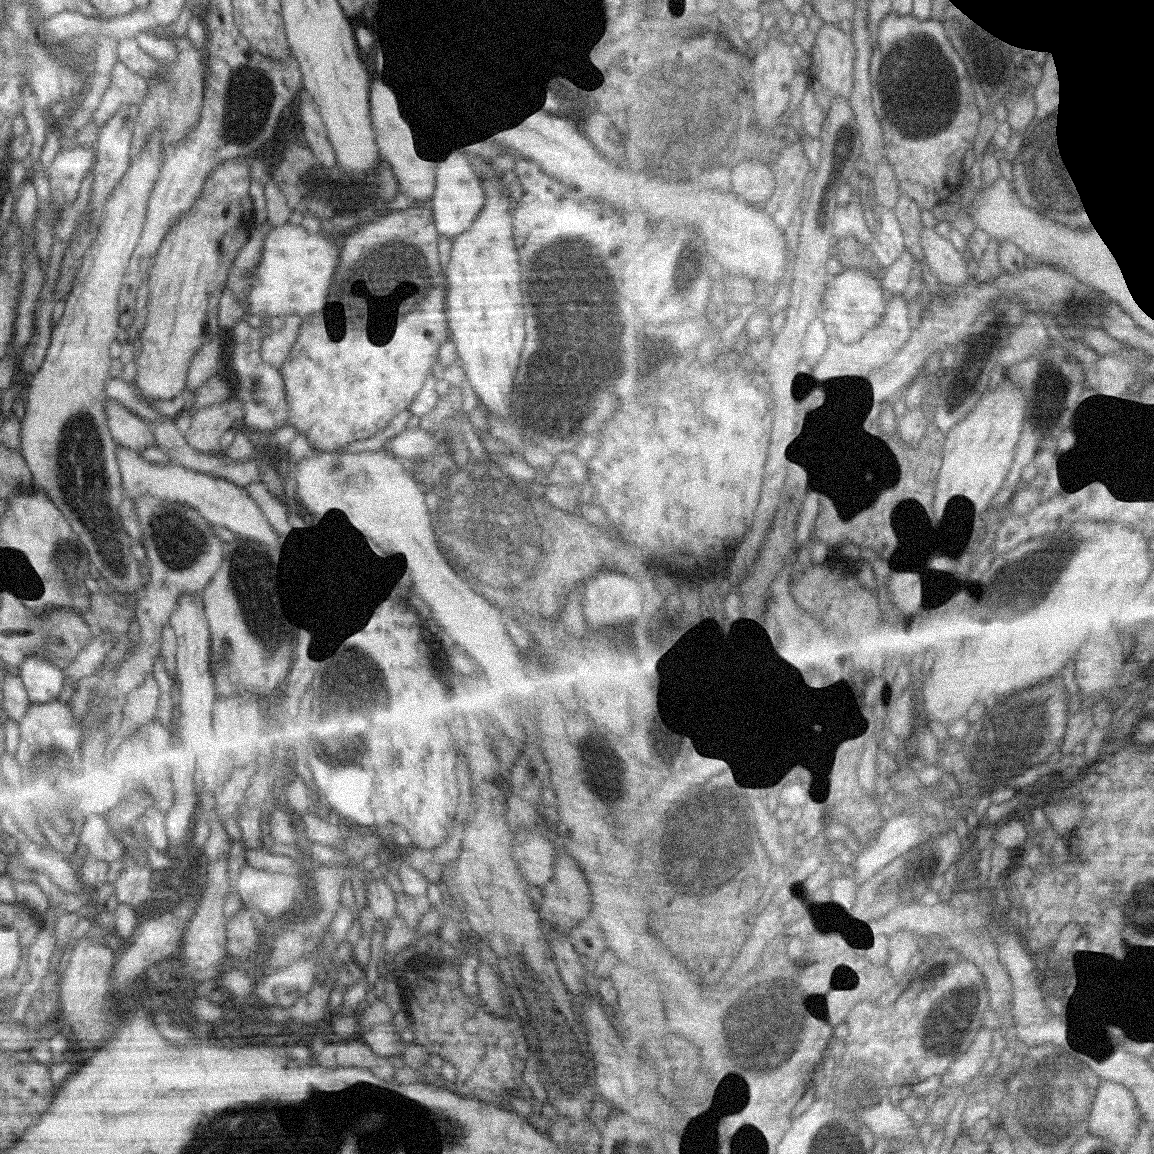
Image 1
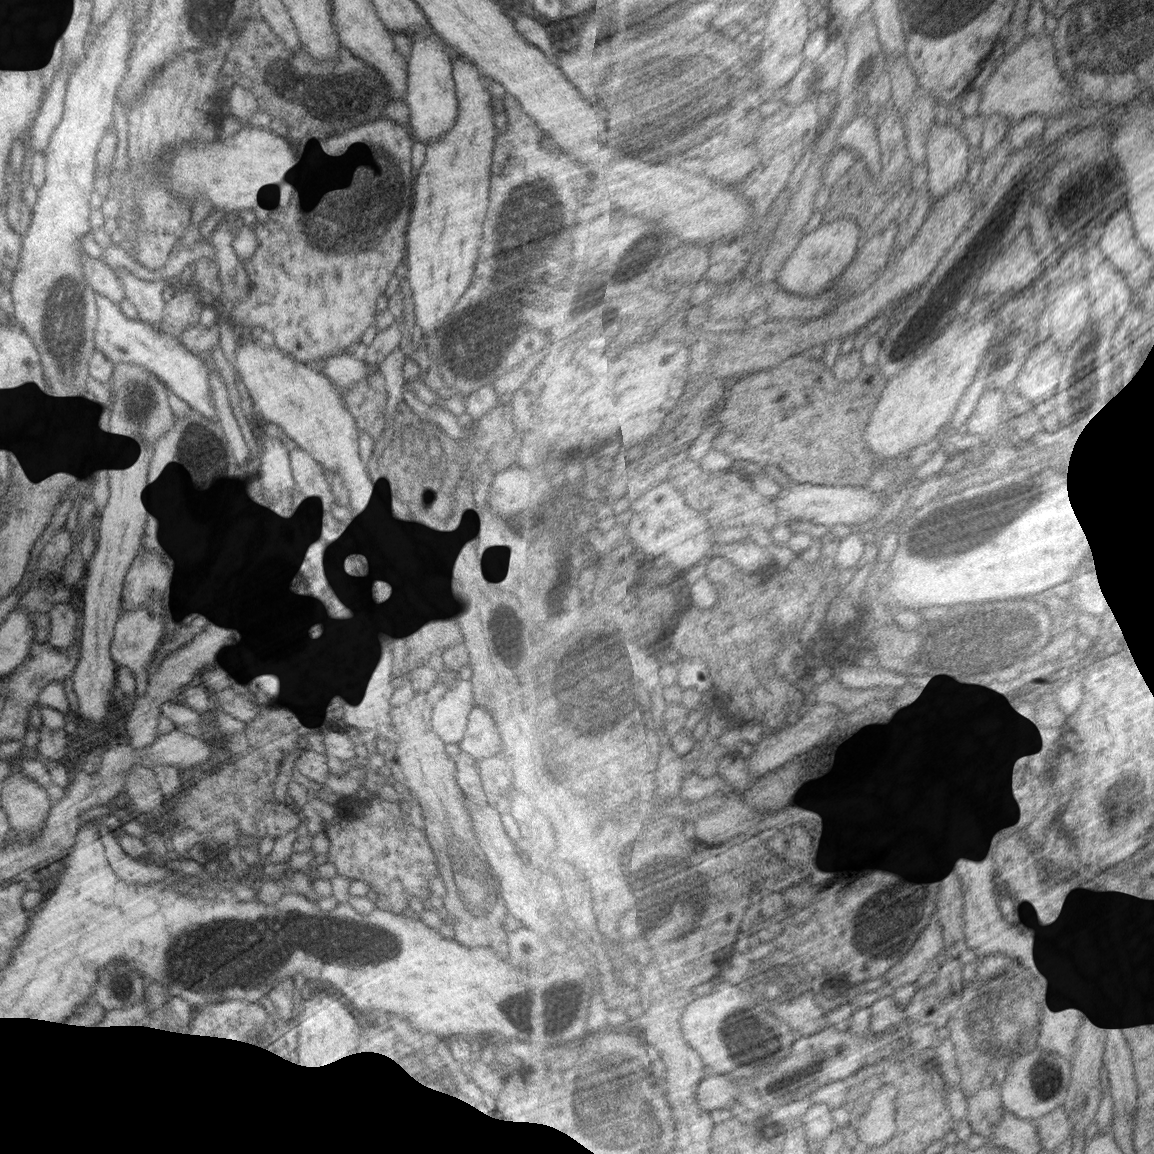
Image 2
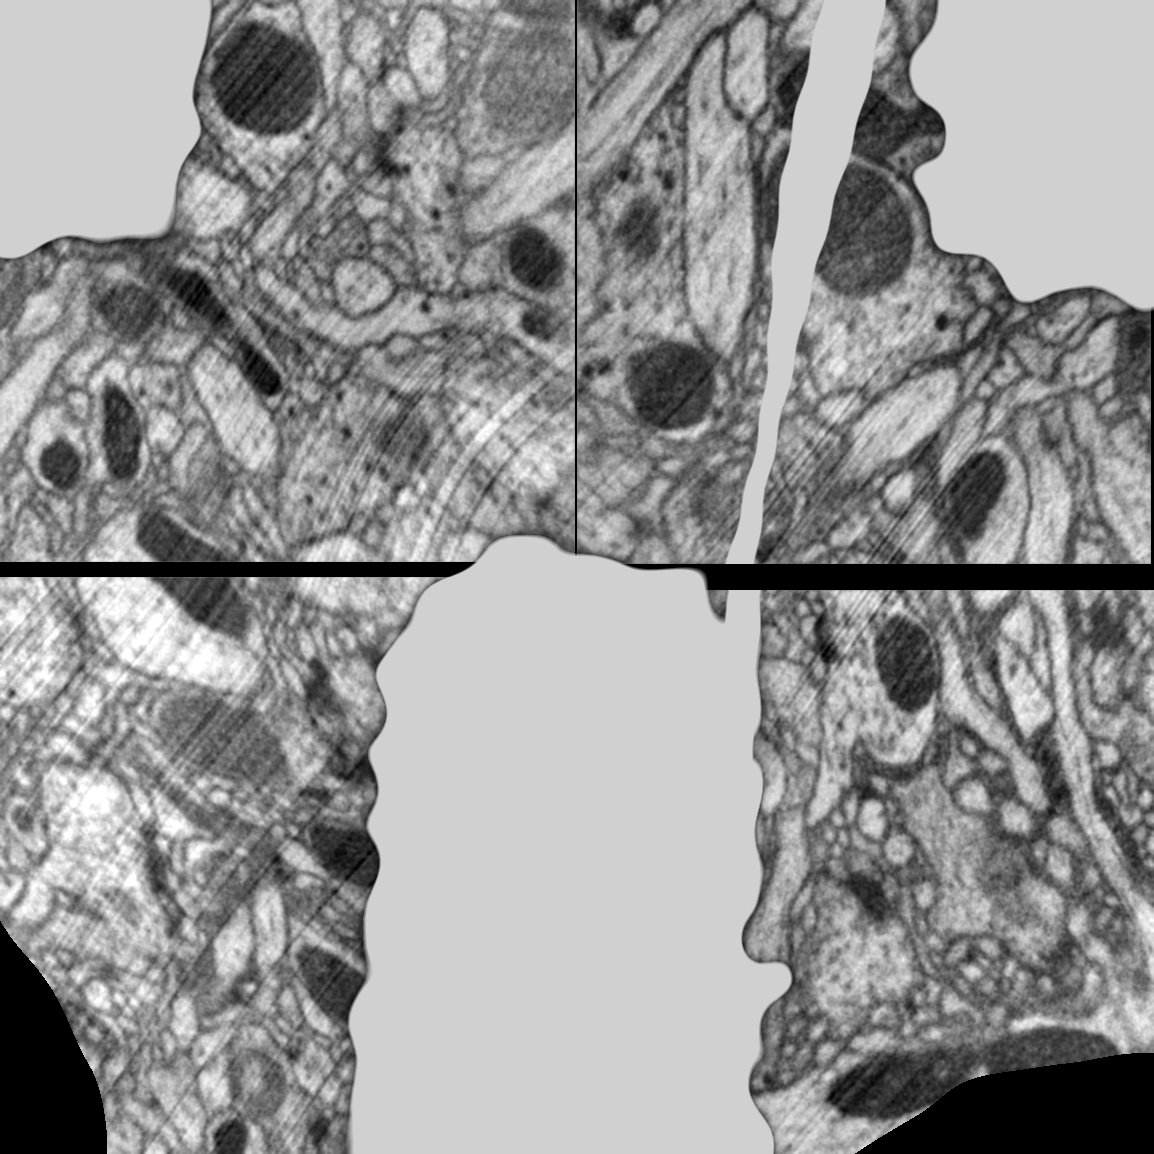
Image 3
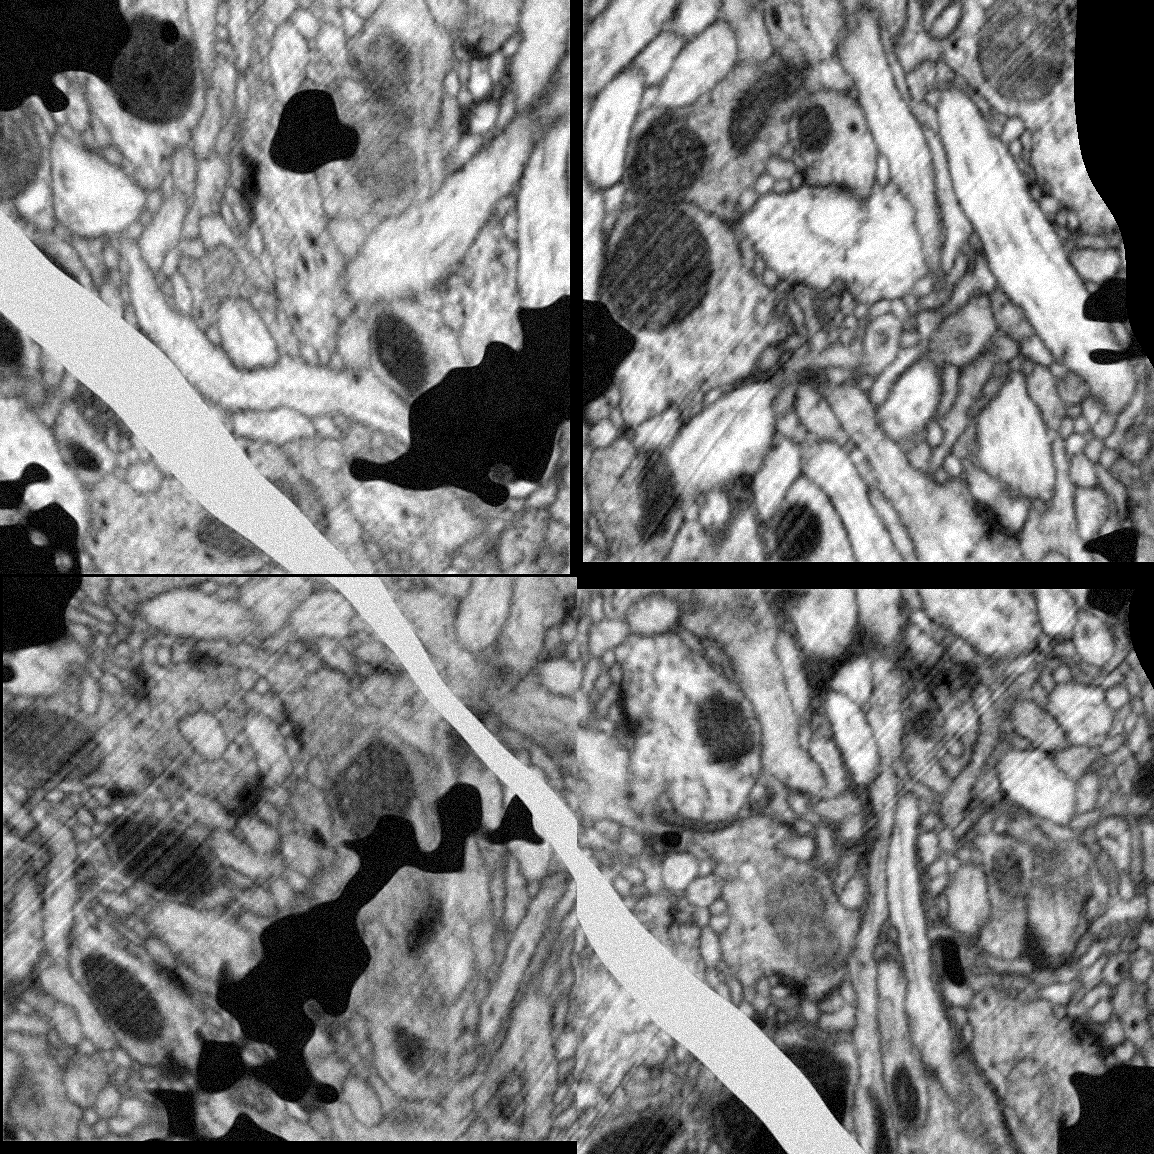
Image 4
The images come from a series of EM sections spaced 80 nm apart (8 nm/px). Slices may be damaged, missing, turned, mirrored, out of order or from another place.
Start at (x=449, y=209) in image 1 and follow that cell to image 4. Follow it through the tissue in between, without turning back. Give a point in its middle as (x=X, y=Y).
(x=615, y=110)

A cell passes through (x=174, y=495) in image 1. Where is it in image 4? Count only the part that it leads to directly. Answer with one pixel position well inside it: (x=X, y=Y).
(x=916, y=397)

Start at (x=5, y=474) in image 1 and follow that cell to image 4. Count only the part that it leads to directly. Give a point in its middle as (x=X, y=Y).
(x=1043, y=384)

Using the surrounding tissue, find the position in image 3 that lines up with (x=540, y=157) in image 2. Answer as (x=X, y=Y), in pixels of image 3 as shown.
(x=643, y=152)

